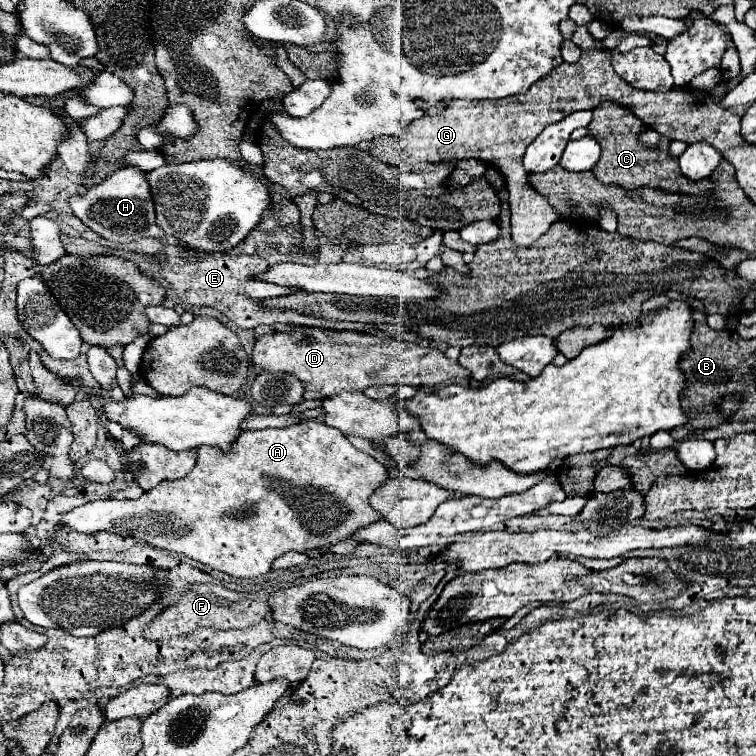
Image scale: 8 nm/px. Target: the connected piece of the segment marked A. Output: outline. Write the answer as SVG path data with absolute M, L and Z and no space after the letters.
M307 419L281 429L241 431L227 453L203 445L199 447L195 467L185 477L161 483L139 499L107 499L75 507L63 515L61 527L81 533L109 531L131 535L159 549L183 553L231 577L247 579L267 573L273 561L287 551L305 553L307 549L333 545L357 529L379 521L379 513L369 507L367 497L387 479L387 469L371 455L355 449L339 429Z

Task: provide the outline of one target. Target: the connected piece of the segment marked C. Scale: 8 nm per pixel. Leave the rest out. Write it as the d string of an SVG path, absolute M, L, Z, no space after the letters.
M603 103L593 111L593 121L589 123L589 135L599 141L601 157L593 167L593 175L603 185L621 187L627 191L635 191L639 187L653 187L667 193L689 193L689 195L713 195L713 181L689 181L681 169L677 159L669 155L669 141L661 139L657 149L649 149L639 141L639 133L645 131L645 125L625 107L617 103Z

